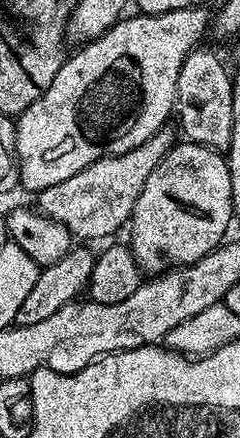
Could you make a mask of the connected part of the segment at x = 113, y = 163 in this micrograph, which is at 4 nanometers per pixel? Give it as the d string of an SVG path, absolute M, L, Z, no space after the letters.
M167 128L158 130L135 150L99 158L89 164L89 168L81 168L77 176L69 176L69 180L61 180L61 184L38 191L37 210L43 216L64 225L79 240L107 238L117 233L122 226L124 229L131 221L135 201L137 196L141 196L141 188L145 188L145 180L149 180L153 168L173 145L169 131Z

